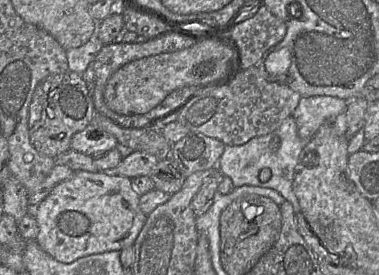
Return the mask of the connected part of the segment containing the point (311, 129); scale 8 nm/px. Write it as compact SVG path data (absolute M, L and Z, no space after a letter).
M334 96L301 97L290 117L296 122L299 137L309 140L323 123L346 112L347 106L346 100Z

